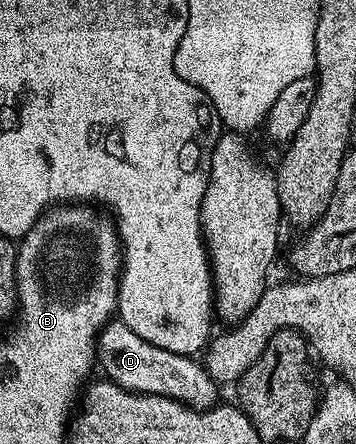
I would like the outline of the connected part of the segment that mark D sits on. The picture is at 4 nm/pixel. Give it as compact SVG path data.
M110 320L97 335L97 362L100 369L101 366L105 369L104 377L108 381L136 394L167 396L199 411L218 405L218 383L213 381L196 357L167 352L167 348L159 348L131 332L131 328L120 320Z

